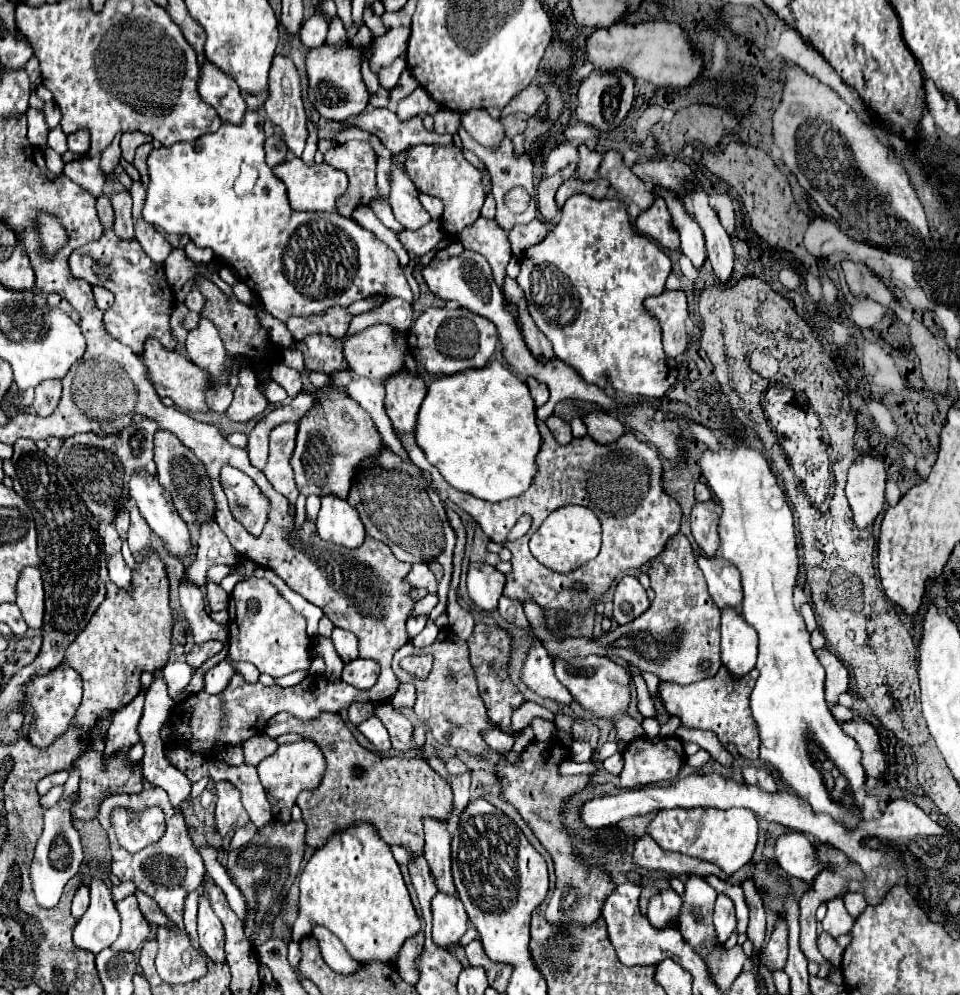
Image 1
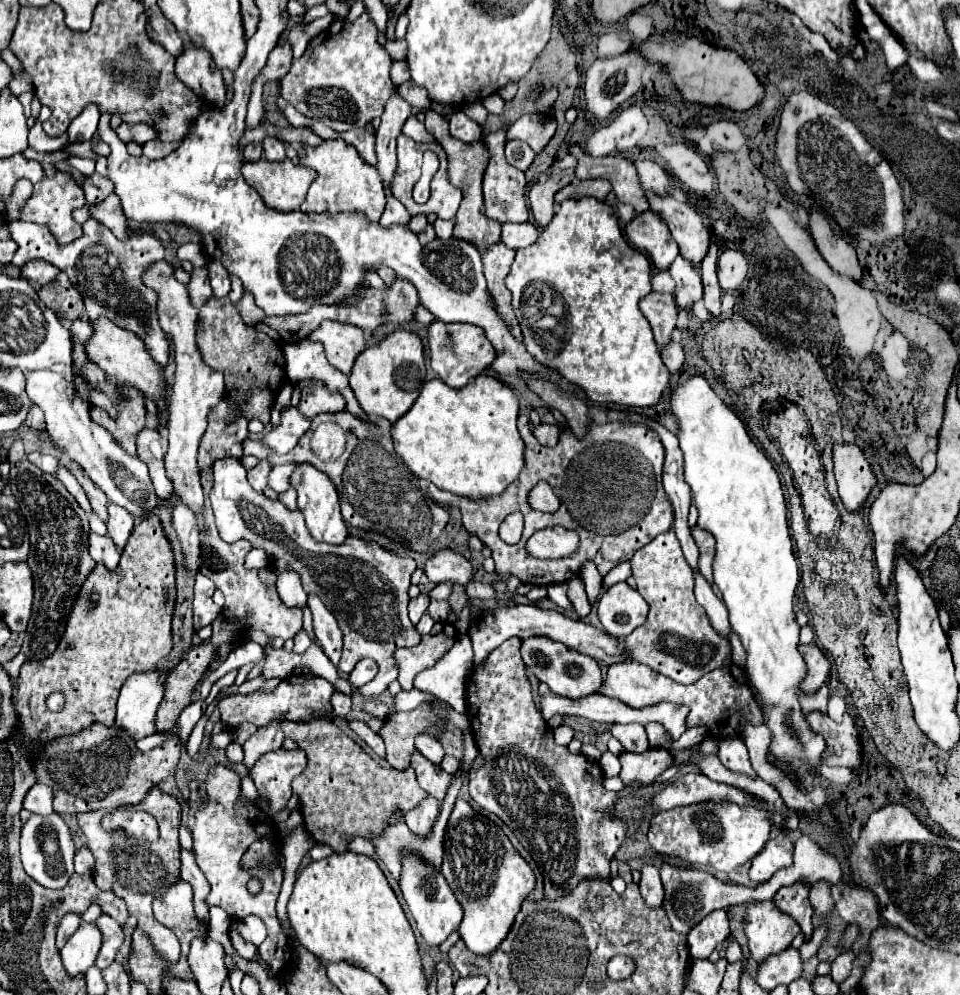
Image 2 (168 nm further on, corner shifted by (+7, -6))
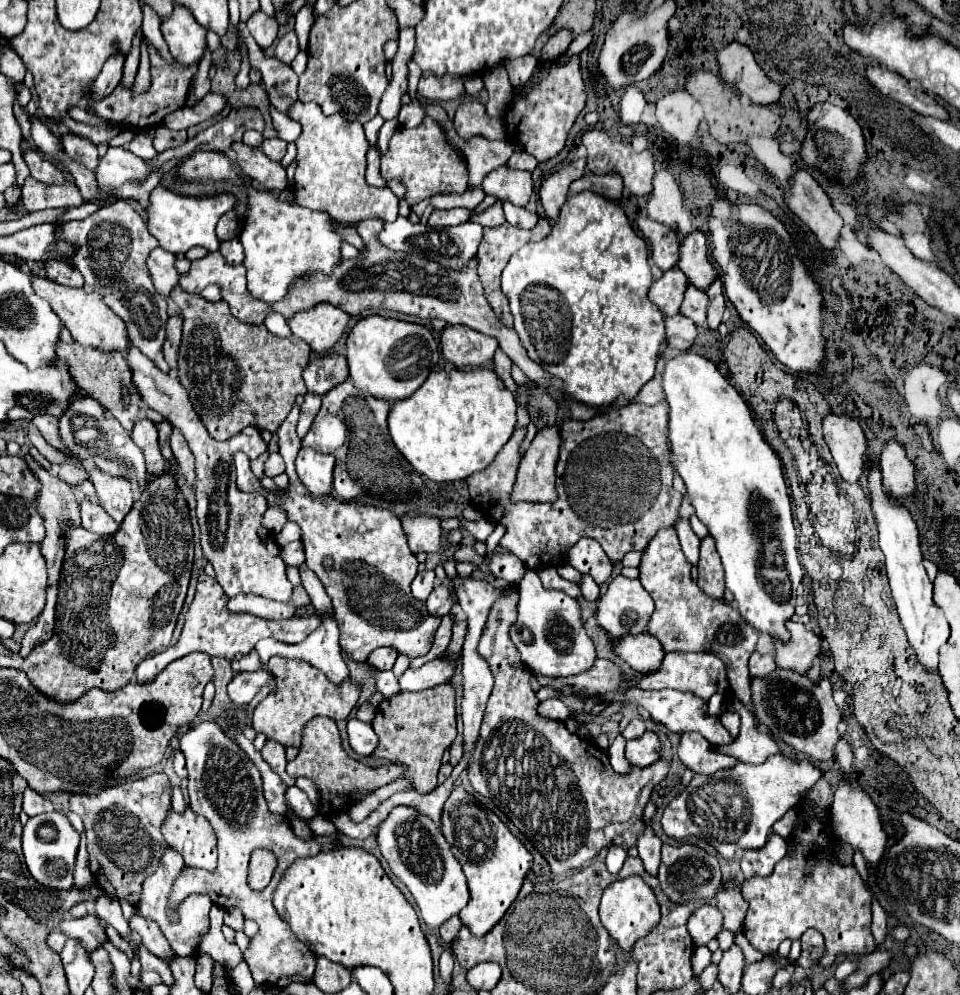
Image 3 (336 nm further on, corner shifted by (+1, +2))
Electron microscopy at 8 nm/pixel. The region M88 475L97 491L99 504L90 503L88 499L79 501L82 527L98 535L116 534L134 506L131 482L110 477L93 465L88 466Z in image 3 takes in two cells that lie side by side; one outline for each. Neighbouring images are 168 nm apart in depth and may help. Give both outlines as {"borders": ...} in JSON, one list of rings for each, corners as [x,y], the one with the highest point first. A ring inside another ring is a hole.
{"borders":[[[[93,465],[88,466],[88,475],[97,491],[99,506],[121,525],[135,502],[130,490],[131,482],[127,482],[124,478],[110,477]]],[[[88,499],[79,501],[82,527],[94,534],[109,536],[116,534],[119,524],[102,509],[99,504],[90,503]]]]}

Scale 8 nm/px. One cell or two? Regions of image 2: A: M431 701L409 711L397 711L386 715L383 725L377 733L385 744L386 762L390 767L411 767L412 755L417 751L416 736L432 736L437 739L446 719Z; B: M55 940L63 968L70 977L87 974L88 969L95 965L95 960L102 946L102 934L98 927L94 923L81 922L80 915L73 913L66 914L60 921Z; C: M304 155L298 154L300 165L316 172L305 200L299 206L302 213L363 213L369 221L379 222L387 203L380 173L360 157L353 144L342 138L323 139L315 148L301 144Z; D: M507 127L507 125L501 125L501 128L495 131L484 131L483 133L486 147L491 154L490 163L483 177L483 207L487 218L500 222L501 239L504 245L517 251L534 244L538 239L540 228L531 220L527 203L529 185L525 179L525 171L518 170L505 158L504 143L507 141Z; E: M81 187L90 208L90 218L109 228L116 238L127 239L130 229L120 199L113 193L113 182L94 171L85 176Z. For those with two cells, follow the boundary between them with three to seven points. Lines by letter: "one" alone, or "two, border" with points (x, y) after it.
A: one
B: two, border (81, 922), (69, 936), (59, 949)
C: one
D: two, border (530, 220), (522, 222), (505, 221), (500, 224)
E: two, border (113, 193), (108, 194), (97, 203), (90, 203), (88, 205)

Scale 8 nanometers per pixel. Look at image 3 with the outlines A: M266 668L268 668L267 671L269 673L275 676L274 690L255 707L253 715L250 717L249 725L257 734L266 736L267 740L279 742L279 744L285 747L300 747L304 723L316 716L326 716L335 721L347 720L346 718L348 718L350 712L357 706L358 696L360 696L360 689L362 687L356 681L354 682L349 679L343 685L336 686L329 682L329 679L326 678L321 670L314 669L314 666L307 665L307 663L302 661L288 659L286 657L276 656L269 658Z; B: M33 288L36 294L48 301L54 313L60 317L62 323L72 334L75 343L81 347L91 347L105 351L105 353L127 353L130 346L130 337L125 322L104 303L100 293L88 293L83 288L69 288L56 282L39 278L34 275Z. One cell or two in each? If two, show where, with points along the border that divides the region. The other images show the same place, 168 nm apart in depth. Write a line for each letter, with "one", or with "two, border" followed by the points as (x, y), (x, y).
A: one
B: one

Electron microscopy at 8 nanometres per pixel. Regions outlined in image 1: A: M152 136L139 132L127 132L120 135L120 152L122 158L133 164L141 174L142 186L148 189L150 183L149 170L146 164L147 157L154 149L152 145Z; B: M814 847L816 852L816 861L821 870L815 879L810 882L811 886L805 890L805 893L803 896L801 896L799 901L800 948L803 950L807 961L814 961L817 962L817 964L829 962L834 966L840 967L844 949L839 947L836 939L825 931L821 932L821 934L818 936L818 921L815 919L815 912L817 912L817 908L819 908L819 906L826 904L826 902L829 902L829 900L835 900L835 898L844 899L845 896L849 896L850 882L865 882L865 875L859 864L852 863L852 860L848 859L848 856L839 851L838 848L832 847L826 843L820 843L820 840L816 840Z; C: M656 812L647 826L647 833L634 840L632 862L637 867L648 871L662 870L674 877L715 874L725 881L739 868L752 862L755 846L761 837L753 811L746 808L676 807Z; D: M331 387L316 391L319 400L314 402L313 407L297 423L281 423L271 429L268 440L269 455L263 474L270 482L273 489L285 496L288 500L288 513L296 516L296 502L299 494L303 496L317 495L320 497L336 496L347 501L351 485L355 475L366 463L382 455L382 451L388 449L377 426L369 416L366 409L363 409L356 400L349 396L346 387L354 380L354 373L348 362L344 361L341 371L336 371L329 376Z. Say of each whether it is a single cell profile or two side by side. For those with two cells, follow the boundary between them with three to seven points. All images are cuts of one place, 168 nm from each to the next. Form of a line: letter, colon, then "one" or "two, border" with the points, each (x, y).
A: two, border (151, 142), (143, 143), (134, 152), (133, 163)
B: two, border (818, 936), (816, 938), (817, 949), (828, 961)
C: two, border (646, 834), (665, 849), (713, 863), (727, 877)
D: two, border (297, 423), (295, 445), (291, 452), (290, 464), (296, 488), (300, 493)

